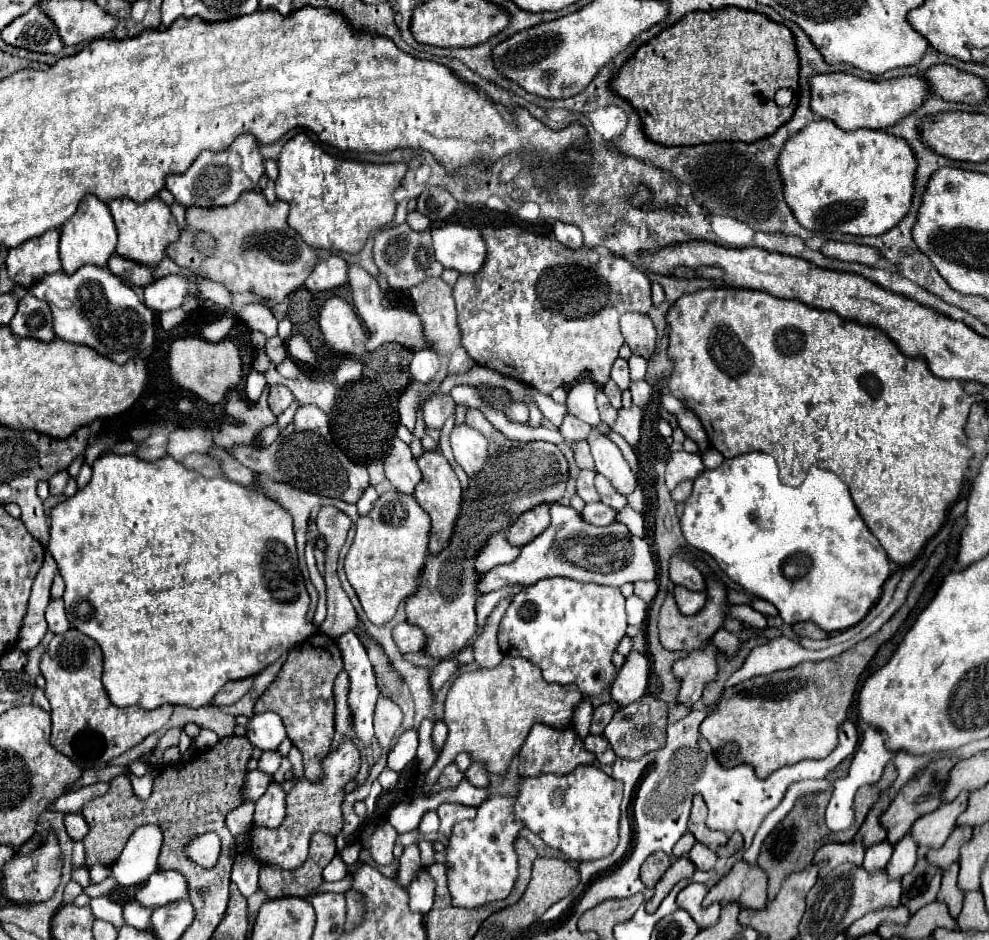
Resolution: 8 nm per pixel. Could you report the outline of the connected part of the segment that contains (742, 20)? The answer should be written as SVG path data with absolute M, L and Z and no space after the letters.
M732 6L728 10L710 10L710 12L686 14L674 26L664 28L656 38L642 44L634 52L634 56L624 62L624 66L618 70L618 74L614 74L614 78L610 80L610 90L636 108L636 112L638 112L638 116L642 120L642 130L644 130L646 138L656 142L656 144L662 144L662 146L688 146L688 144L706 144L706 142L732 142L732 140L742 140L742 142L762 140L768 134L774 134L792 116L792 112L796 110L796 104L790 104L786 108L776 106L774 94L780 88L794 90L796 86L798 86L798 62L796 62L796 48L794 48L794 42L792 42L792 32L782 24L768 22L768 18L764 18L762 14L732 8Z

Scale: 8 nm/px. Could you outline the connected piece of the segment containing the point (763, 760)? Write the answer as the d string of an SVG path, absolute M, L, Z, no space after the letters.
M940 556L932 558L926 570L914 580L904 606L876 634L858 642L848 652L842 652L832 660L802 662L792 670L758 676L724 690L718 710L712 712L700 726L700 732L712 744L718 762L724 766L746 762L756 770L758 778L768 778L782 766L796 764L804 758L818 760L830 754L838 746L838 728L846 720L860 674L870 664L878 648L890 640L908 618L938 564Z

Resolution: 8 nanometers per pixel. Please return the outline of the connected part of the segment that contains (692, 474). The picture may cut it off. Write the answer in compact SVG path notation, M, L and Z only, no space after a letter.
M672 452L668 466L666 466L666 486L668 490L674 490L678 484L686 480L694 480L698 474L702 474L706 468L702 464L700 454L688 454L688 452Z

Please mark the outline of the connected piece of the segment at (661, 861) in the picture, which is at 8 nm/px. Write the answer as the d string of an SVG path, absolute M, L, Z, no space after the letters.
M654 852L652 856L648 856L644 866L642 866L642 872L640 872L644 886L646 888L654 888L656 882L662 878L662 874L668 870L670 864L672 864L672 860L664 852Z

